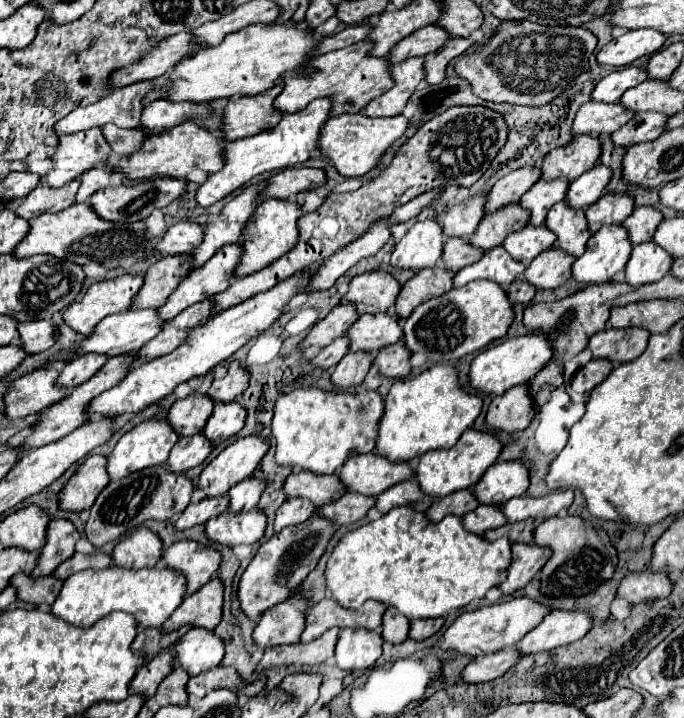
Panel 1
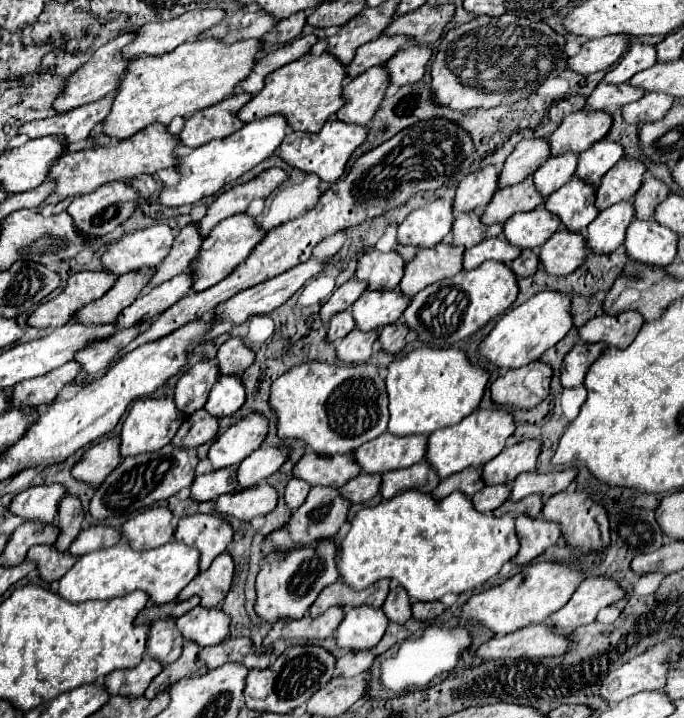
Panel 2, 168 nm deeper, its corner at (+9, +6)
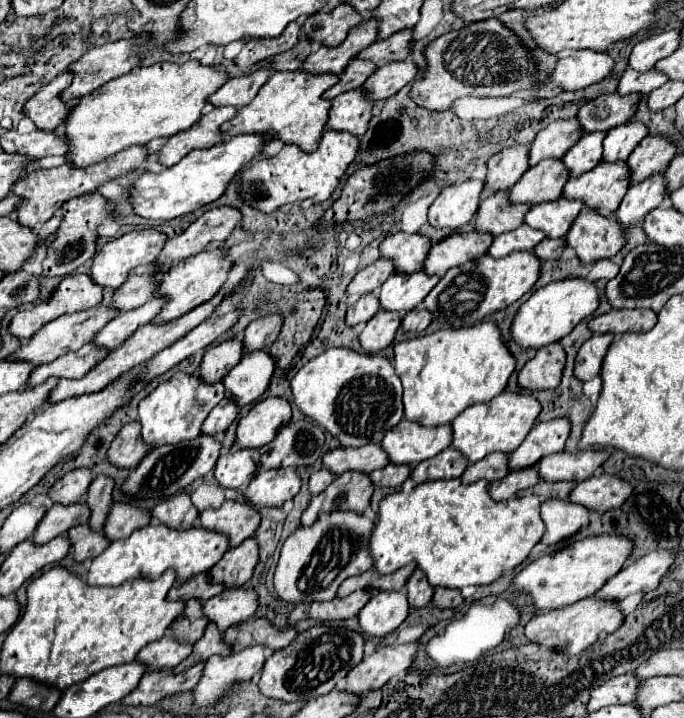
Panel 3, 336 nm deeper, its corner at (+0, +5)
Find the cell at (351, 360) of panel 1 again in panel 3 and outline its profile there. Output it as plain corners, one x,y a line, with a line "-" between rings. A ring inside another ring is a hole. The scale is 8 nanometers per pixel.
378,311
362,329
360,333
360,345
362,349
372,355
372,353
380,353
382,349
386,349
392,339
396,329
400,327
402,315
398,315
396,311

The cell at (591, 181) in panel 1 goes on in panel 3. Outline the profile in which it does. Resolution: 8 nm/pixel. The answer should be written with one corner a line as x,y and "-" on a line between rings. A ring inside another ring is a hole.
628,121
626,125
618,125
608,131
602,147
602,161
604,163
618,163
626,161
634,147
648,135
648,129
642,123

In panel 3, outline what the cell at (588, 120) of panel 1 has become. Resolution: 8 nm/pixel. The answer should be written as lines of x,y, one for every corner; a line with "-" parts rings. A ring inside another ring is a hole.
626,69
620,83
618,83
618,93
620,95
630,95
630,93
638,93
638,95
648,95
650,91
654,91
656,87
662,87
668,81
666,75
658,73
658,71
648,71
648,73
638,73
634,69

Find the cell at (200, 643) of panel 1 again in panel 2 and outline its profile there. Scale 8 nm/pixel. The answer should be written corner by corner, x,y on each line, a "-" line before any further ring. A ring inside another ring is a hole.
195,606
177,618
177,626
181,626
187,640
197,642
201,648
223,642
229,636
229,616
221,608

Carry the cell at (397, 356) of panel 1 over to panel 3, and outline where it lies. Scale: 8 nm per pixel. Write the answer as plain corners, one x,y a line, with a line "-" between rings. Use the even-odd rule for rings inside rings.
412,309
402,317
400,327
406,333
422,333
428,327
430,319
432,319
432,315
426,309

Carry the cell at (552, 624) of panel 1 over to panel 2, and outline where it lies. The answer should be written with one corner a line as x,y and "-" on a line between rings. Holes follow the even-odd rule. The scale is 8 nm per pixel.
591,576
581,582
571,600
551,616
551,624
561,632
573,632
579,626
591,624
603,606
615,604
627,596
627,590
613,578

